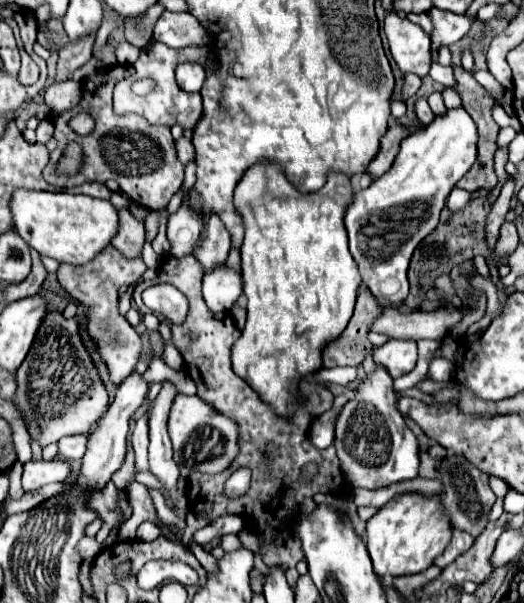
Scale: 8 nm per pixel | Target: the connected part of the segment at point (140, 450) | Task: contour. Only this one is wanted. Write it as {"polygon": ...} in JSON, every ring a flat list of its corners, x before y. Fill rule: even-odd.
{"polygon":[[147,415,137,419,133,431,133,451,135,451,135,465,138,471,149,471,148,463,149,437,147,437]]}

